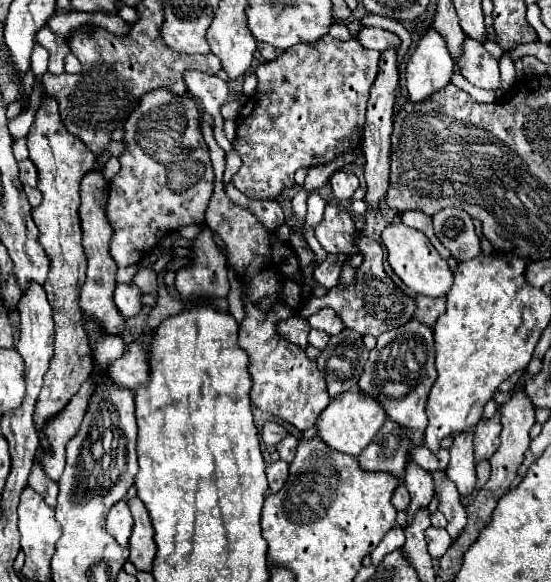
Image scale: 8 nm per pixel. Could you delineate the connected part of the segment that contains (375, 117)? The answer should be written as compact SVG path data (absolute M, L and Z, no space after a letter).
M389 47L387 51L381 53L379 59L379 73L377 79L371 87L371 97L367 103L367 125L363 131L363 155L365 155L365 183L367 183L367 197L365 201L371 205L379 205L379 201L383 199L387 187L389 187L389 179L387 179L387 171L389 171L389 151L391 151L391 143L389 143L389 135L391 135L391 127L393 127L393 107L395 107L395 89L399 85L399 69L397 69L397 49Z

